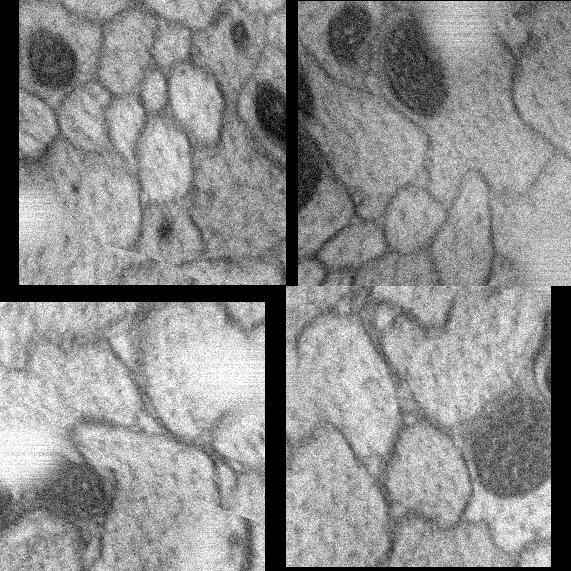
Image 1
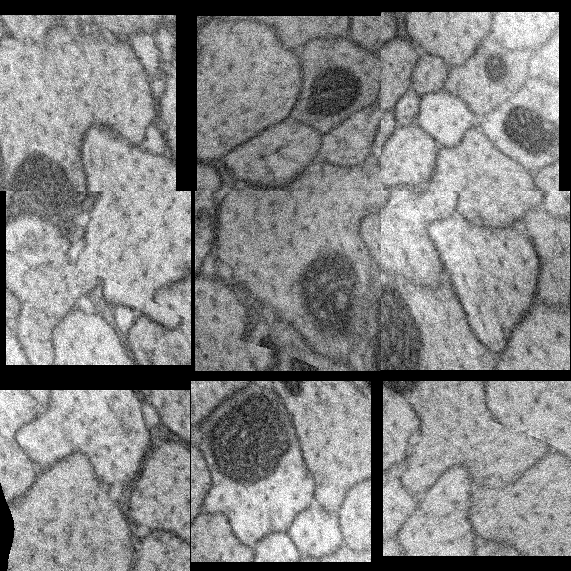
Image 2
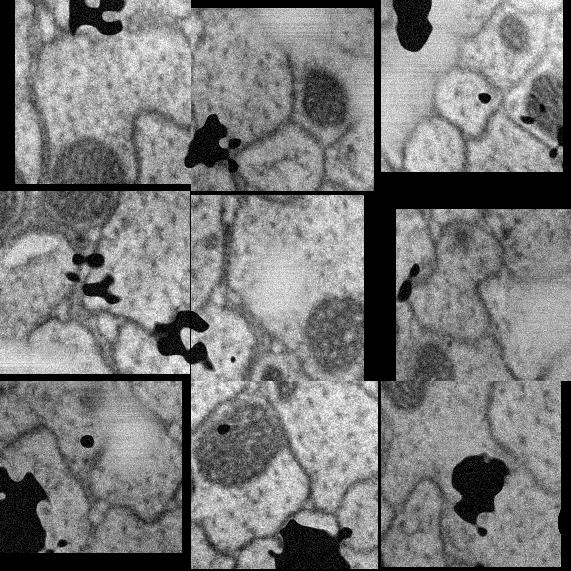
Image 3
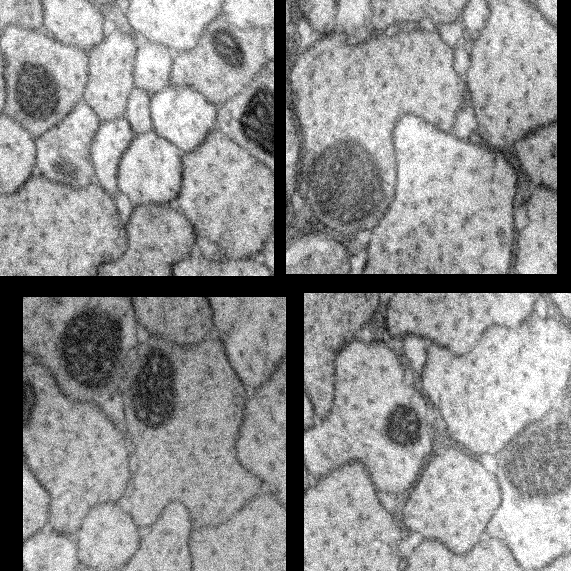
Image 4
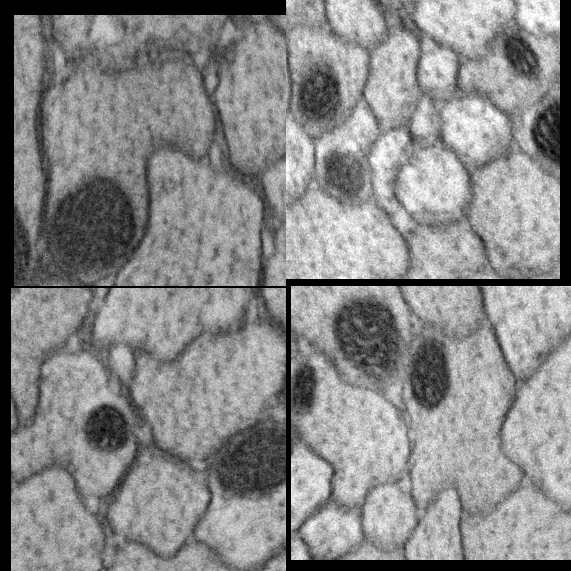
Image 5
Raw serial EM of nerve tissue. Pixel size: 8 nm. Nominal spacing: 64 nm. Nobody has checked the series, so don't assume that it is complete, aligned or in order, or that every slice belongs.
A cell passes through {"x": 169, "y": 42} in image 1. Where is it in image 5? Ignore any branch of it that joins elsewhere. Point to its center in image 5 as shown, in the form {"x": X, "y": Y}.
{"x": 437, "y": 72}

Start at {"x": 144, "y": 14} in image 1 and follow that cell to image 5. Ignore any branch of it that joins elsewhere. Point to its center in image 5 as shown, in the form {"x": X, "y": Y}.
{"x": 391, "y": 89}

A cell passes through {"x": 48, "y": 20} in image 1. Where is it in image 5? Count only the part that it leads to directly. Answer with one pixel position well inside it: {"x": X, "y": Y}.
{"x": 328, "y": 80}

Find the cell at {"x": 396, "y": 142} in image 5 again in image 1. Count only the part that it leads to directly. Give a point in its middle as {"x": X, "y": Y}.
{"x": 123, "y": 116}

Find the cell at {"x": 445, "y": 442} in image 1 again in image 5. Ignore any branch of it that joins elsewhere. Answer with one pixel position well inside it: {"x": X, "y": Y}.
{"x": 157, "y": 507}

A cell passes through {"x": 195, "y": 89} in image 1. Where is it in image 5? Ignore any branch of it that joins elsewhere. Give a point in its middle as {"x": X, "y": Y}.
{"x": 476, "y": 132}

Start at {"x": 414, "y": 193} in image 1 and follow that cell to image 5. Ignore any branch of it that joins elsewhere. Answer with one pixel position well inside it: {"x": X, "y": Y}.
{"x": 389, "y": 516}

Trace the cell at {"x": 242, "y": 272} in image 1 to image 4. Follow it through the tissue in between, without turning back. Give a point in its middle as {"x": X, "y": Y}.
{"x": 261, "y": 322}

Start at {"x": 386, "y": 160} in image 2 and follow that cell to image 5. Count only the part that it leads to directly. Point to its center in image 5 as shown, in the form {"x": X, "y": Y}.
{"x": 433, "y": 189}

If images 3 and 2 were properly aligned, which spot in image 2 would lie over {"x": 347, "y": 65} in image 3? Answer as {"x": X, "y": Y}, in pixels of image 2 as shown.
{"x": 364, "y": 66}

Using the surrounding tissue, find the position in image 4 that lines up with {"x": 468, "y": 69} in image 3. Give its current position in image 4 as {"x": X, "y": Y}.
{"x": 180, "y": 78}

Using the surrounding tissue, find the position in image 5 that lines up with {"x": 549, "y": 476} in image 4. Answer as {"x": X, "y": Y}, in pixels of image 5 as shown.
{"x": 264, "y": 471}

